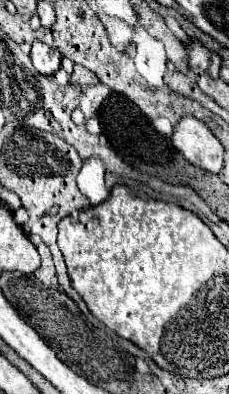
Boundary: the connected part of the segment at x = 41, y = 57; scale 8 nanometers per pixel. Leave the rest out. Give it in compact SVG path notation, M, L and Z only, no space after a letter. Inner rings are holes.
M35 40L33 48L31 48L31 60L33 60L33 66L39 74L49 76L49 74L55 74L61 66L61 52Z

